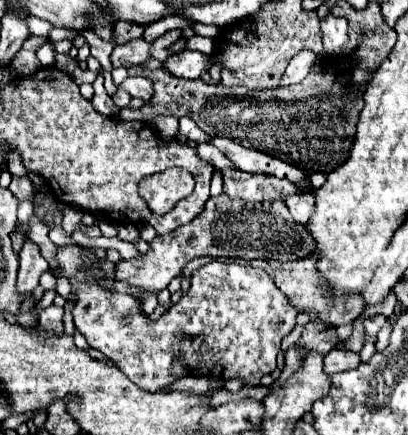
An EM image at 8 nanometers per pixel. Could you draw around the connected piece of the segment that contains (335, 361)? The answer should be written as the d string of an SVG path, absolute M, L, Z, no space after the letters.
M339 345L329 355L325 355L325 373L335 375L341 371L349 371L349 369L355 369L359 363L361 363L359 353L349 351Z

